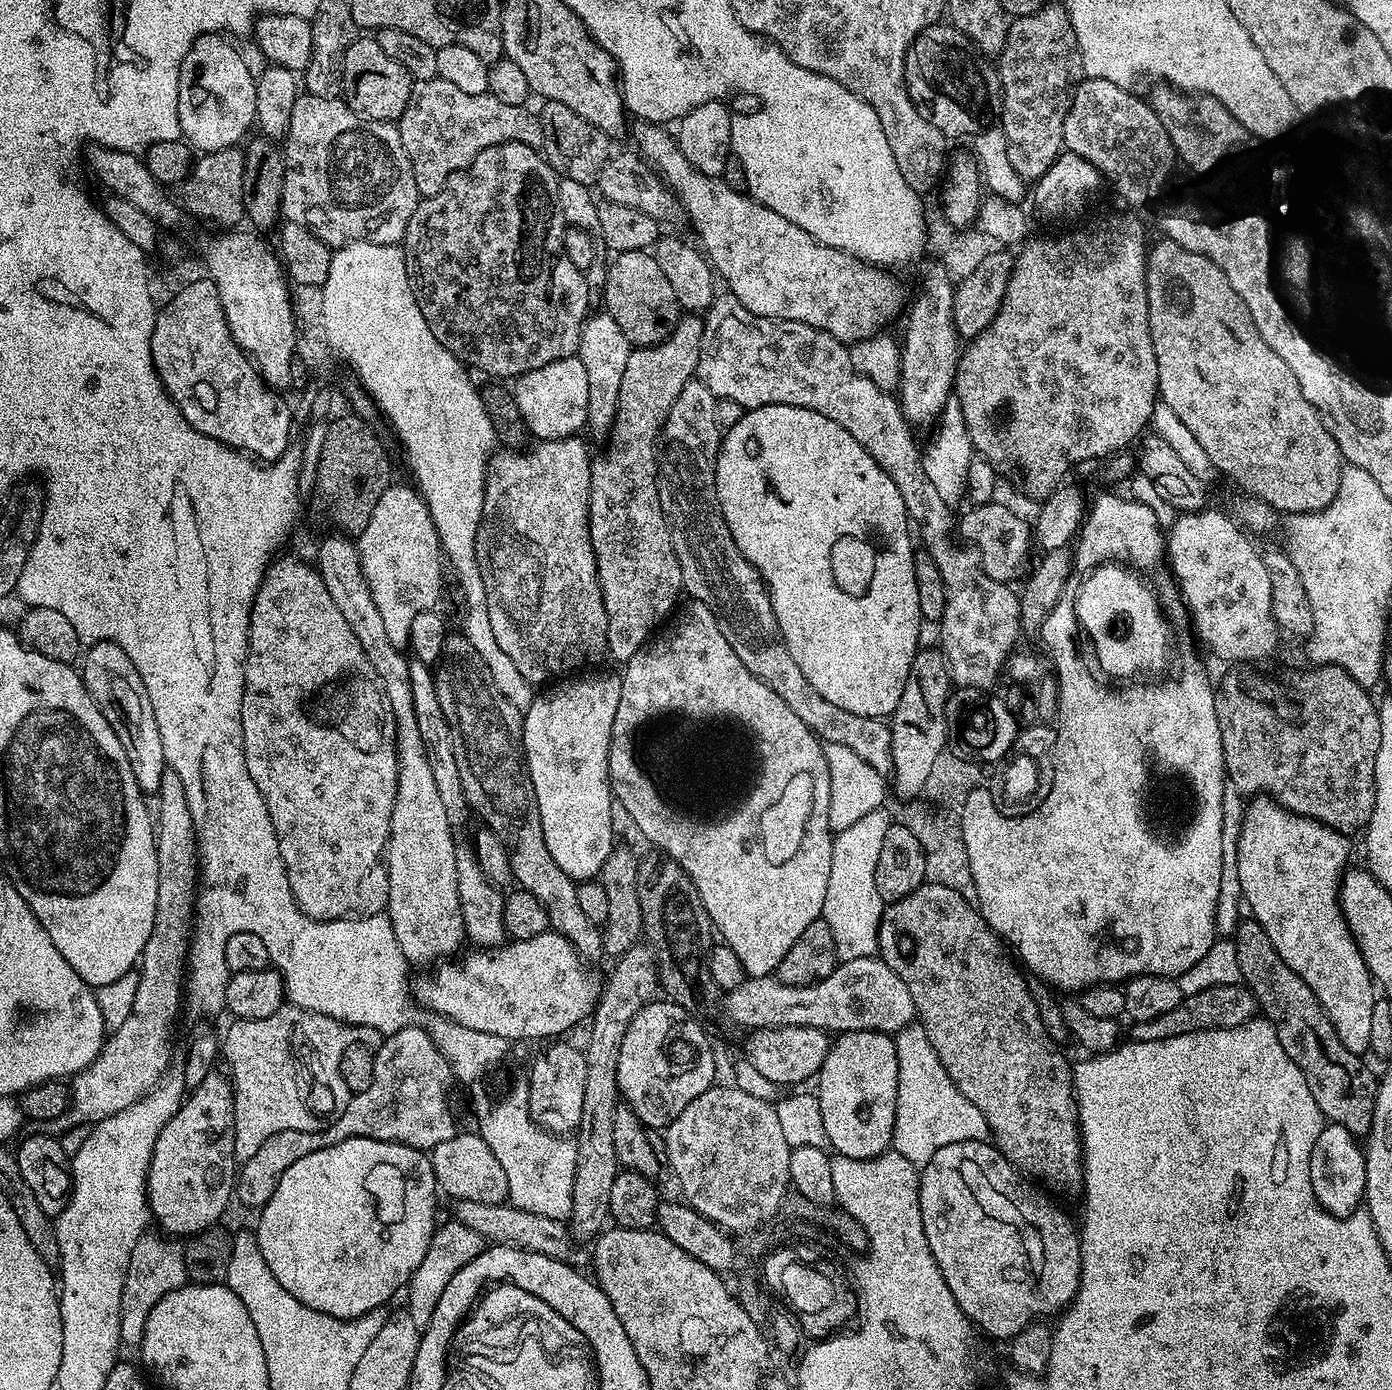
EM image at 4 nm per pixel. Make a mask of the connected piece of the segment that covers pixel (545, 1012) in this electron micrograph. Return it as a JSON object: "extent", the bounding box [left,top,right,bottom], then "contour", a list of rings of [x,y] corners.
{"extent":[410,930,601,1042],"contour":[[[549,930],[538,934],[538,938],[512,940],[499,948],[472,950],[469,956],[463,956],[437,963],[429,976],[420,976],[416,981],[411,981],[410,988],[415,1003],[421,1009],[445,1016],[454,1024],[470,1026],[470,1030],[475,1032],[498,1034],[498,1038],[509,1042],[560,1038],[563,1032],[570,1031],[575,1024],[583,1020],[585,1023],[596,1011],[596,1004],[600,1001],[601,978],[599,980],[584,966],[585,959],[576,951],[576,947],[558,932]]]}

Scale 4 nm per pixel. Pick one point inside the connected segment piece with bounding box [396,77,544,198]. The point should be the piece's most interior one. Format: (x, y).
(443, 129)

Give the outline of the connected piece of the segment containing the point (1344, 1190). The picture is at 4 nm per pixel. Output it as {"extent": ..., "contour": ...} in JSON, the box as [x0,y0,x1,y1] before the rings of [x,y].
{"extent":[1308,1123,1366,1216],"contour":[[[1325,1123],[1310,1154],[1308,1177],[1314,1198],[1331,1216],[1350,1216],[1361,1207],[1366,1190],[1366,1162],[1361,1141],[1346,1126]]]}

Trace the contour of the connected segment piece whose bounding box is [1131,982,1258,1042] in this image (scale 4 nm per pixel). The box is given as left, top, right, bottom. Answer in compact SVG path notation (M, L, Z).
M1243 983L1216 985L1212 989L1201 990L1196 994L1184 996L1174 1010L1166 1010L1166 1014L1158 1014L1158 1018L1142 1020L1131 1025L1133 1041L1154 1042L1162 1038L1174 1038L1187 1032L1201 1032L1215 1028L1233 1028L1242 1026L1257 1015L1258 1005L1254 994Z

